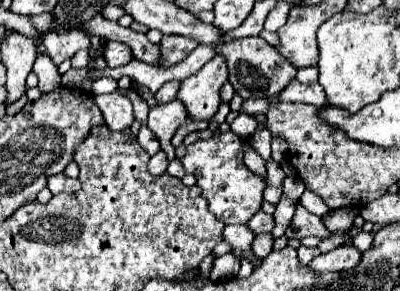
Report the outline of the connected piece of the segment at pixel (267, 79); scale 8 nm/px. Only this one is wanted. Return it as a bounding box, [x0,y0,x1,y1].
[219,37,295,99]

